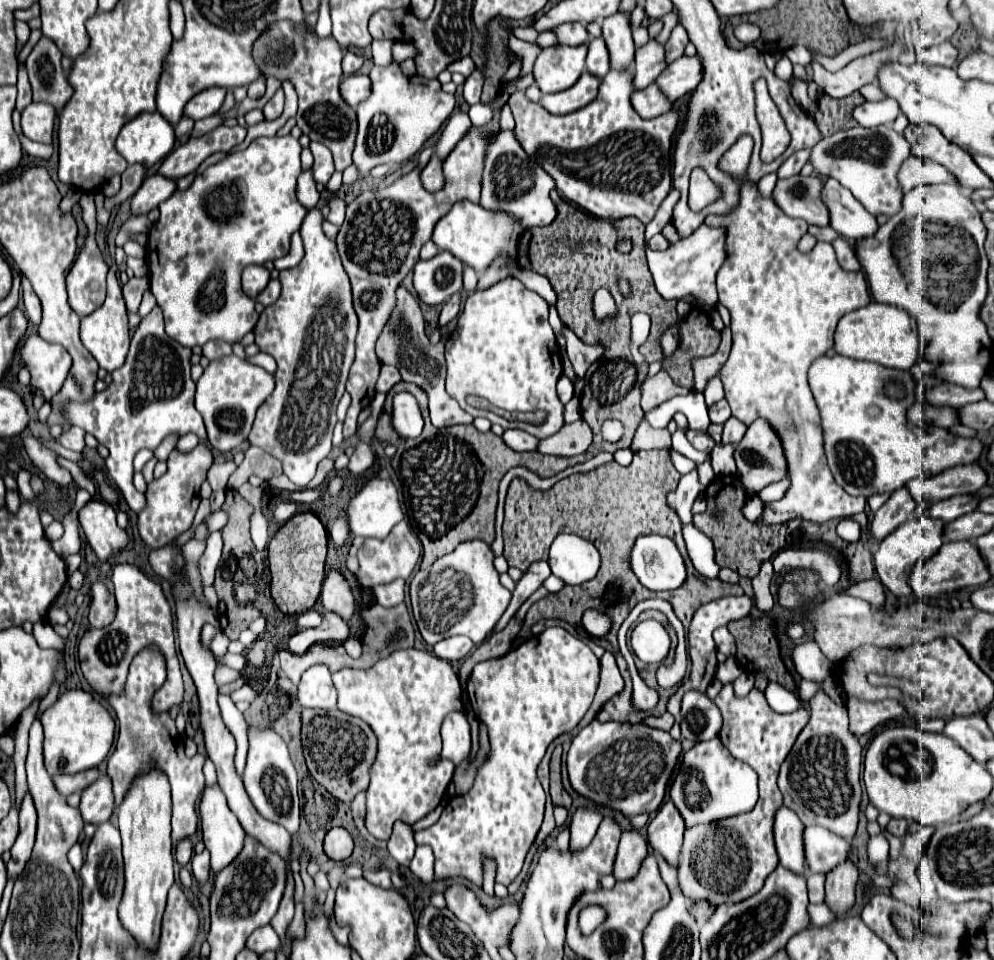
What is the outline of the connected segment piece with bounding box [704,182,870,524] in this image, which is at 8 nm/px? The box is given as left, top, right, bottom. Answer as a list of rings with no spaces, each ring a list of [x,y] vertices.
[[[744,182],[742,184],[742,200],[738,204],[738,208],[734,208],[730,214],[726,216],[708,216],[704,224],[708,226],[720,226],[726,230],[726,262],[722,264],[722,268],[718,270],[718,280],[716,280],[716,286],[718,286],[718,298],[720,302],[730,310],[730,330],[732,330],[732,350],[730,350],[730,356],[726,360],[726,364],[722,366],[720,370],[720,380],[724,384],[724,392],[726,392],[726,400],[730,402],[730,408],[732,408],[732,416],[738,418],[740,422],[744,424],[752,424],[756,418],[764,418],[770,422],[770,426],[774,428],[774,432],[778,432],[778,438],[782,440],[782,448],[786,452],[786,462],[788,462],[788,480],[790,480],[790,488],[792,492],[786,492],[782,496],[782,500],[778,502],[768,502],[764,512],[762,512],[762,520],[758,520],[758,524],[782,524],[782,522],[788,522],[792,518],[802,518],[802,520],[812,520],[812,522],[826,522],[826,520],[832,520],[832,518],[850,518],[858,512],[862,512],[866,508],[866,498],[862,496],[850,496],[842,486],[836,484],[828,464],[826,464],[826,454],[824,454],[824,442],[820,442],[820,436],[822,436],[822,428],[820,428],[820,412],[818,412],[818,406],[816,406],[816,400],[810,392],[810,386],[808,386],[808,378],[806,378],[806,372],[810,368],[810,364],[820,358],[828,348],[832,348],[834,344],[834,330],[836,330],[836,324],[838,320],[856,310],[856,308],[862,308],[870,302],[870,292],[868,292],[868,284],[866,284],[866,278],[862,272],[844,272],[838,262],[836,262],[836,256],[834,256],[834,248],[828,244],[828,242],[818,242],[814,246],[814,250],[810,254],[802,254],[798,252],[796,244],[800,240],[800,236],[806,232],[806,222],[804,220],[798,220],[798,218],[790,218],[786,216],[776,204],[772,198],[762,198],[758,194],[758,188],[750,182]]]

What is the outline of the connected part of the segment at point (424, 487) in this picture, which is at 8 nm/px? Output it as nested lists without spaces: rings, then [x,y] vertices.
[[[398,382],[396,392],[408,390],[420,402],[420,410],[424,416],[424,432],[416,440],[404,440],[392,432],[390,426],[390,404],[384,402],[384,410],[378,416],[376,438],[380,442],[390,442],[396,446],[394,460],[398,460],[396,474],[404,488],[404,504],[406,514],[410,518],[412,530],[422,542],[424,554],[420,568],[428,568],[440,556],[452,552],[464,540],[482,540],[492,544],[494,536],[494,510],[498,484],[502,476],[514,468],[524,464],[524,468],[536,472],[538,476],[546,476],[546,454],[540,452],[514,452],[508,448],[500,436],[492,432],[478,432],[472,424],[468,426],[450,426],[450,428],[434,428],[428,418],[428,396],[422,388],[408,382]]]

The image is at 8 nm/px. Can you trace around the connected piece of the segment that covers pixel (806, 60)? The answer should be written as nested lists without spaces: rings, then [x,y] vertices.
[[[792,46],[792,48],[788,48],[786,50],[786,56],[794,64],[802,64],[802,66],[810,64],[810,54],[808,54],[808,50],[804,46]]]

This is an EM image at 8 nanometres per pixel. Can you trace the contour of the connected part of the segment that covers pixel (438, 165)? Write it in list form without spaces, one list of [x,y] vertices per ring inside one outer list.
[[[436,154],[430,158],[430,162],[426,164],[426,168],[422,170],[422,184],[426,190],[436,192],[444,186],[444,176],[442,176],[442,158],[438,158]]]

